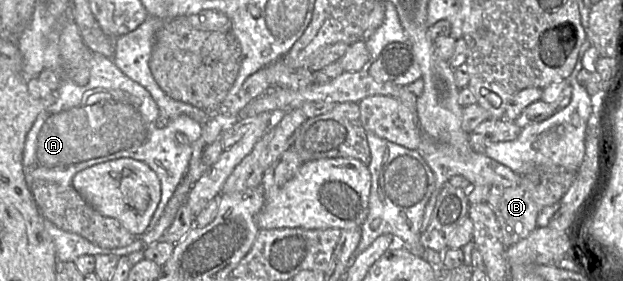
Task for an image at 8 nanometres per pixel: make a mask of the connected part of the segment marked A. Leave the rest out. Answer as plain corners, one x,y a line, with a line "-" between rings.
93,52
88,83
77,85
70,78
64,78
57,90
56,101
38,114
27,134
23,171
29,188
37,180
71,186
78,172
110,160
132,158
142,161
156,173
161,184
160,202
147,228
148,232
153,230
182,181
193,153
193,145
202,134
202,125
185,115
170,120
164,127
158,125
159,116
159,108
145,88
126,76
112,58

